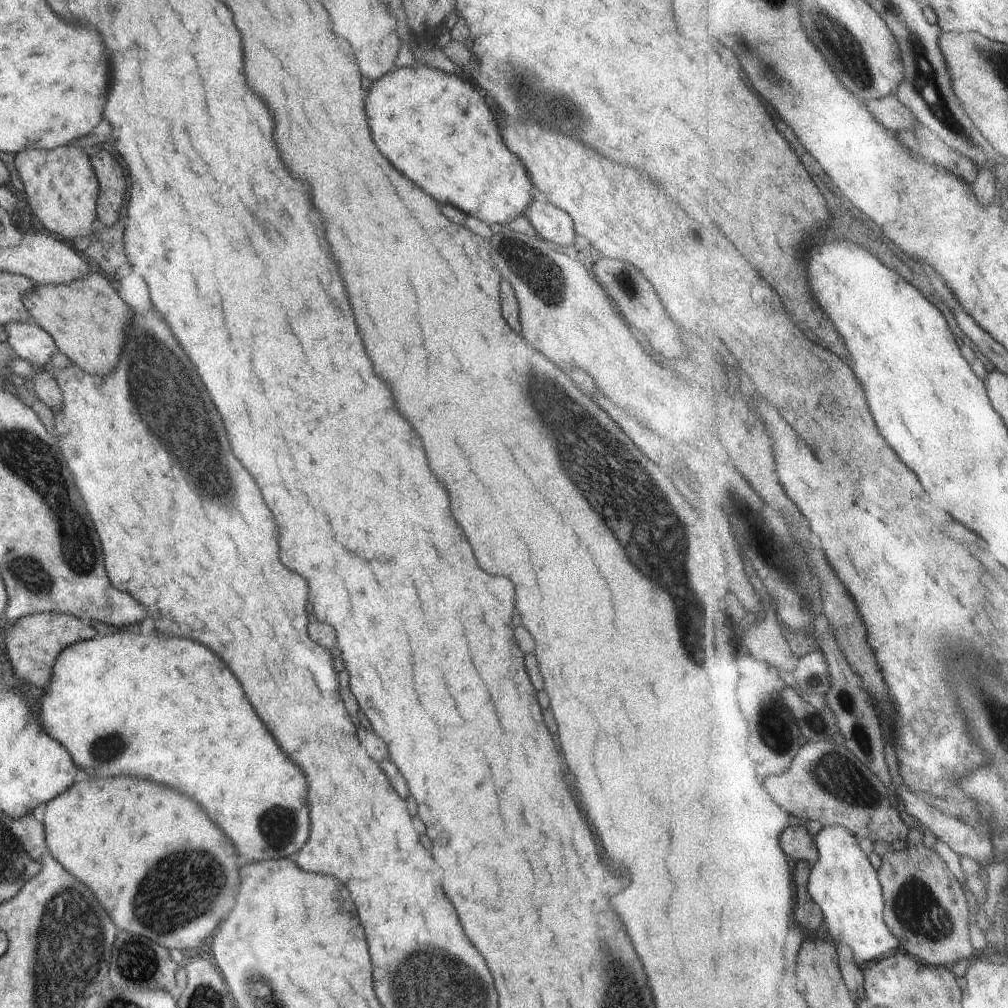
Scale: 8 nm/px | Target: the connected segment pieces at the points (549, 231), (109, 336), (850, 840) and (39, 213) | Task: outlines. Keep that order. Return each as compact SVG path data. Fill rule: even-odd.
M546 200L533 201L524 215L541 238L561 247L575 245L579 237L574 231L572 218L566 212L548 203Z
M96 272L86 274L84 278L78 278L74 282L64 284L37 284L24 294L22 298L31 321L54 340L59 352L65 354L78 368L82 368L86 374L94 377L96 374L110 374L114 366L118 364L118 356L122 352L122 346L126 342L126 326L130 326L132 312L130 308L116 294L116 290L110 282Z
M842 826L826 828L818 836L822 858L811 874L810 892L826 914L830 934L834 934L834 938L840 936L838 938L840 942L854 948L856 960L860 964L866 964L886 956L888 950L896 952L902 942L886 926L884 888L878 870L874 868L870 856L864 852L860 841L861 839L854 832Z
M65 145L53 150L22 150L16 154L14 164L24 183L25 197L28 198L30 208L50 233L63 236L67 243L94 234L99 181L92 169L91 158L84 149L73 146L70 150Z

